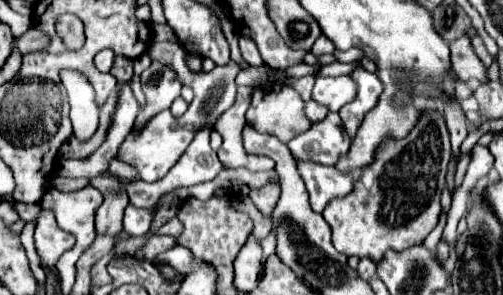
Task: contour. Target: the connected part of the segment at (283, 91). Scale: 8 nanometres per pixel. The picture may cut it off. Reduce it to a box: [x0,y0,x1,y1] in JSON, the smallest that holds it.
[246,82,310,144]

